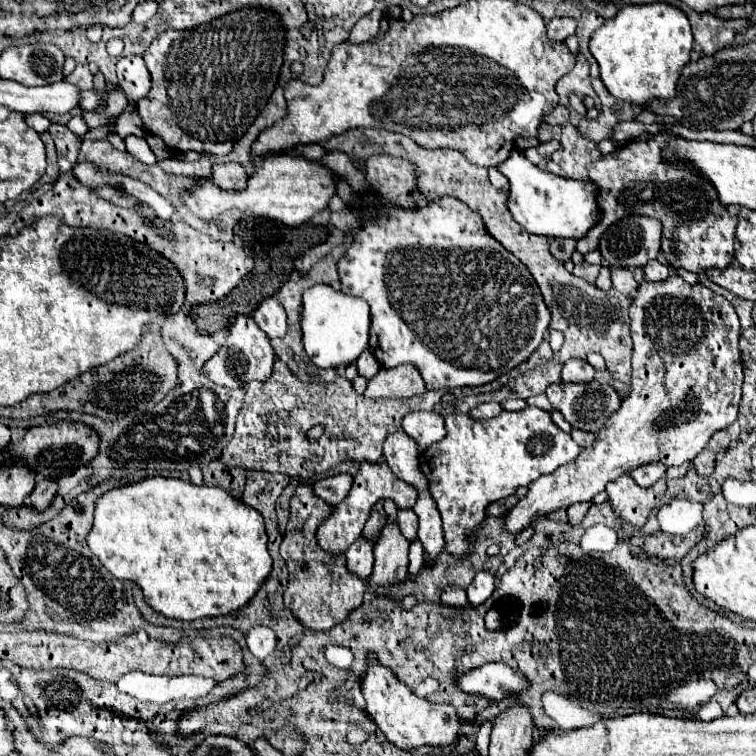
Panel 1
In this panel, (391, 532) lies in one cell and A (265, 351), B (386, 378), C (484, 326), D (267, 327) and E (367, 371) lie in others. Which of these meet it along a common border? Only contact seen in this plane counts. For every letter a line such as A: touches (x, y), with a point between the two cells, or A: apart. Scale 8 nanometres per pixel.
A: apart
B: apart
C: apart
D: apart
E: apart

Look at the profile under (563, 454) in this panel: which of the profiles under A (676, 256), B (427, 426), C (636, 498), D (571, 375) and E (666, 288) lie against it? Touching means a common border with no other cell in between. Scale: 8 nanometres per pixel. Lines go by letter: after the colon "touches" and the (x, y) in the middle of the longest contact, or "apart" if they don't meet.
A: apart
B: touches (440, 439)
C: apart
D: apart
E: touches (555, 469)

